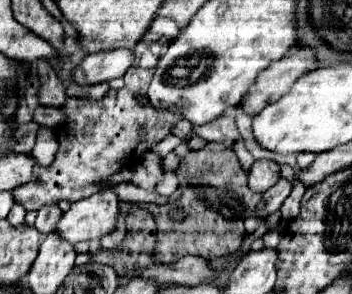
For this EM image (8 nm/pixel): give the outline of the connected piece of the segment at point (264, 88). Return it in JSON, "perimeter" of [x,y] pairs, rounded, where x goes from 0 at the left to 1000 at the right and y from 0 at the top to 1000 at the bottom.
{"perimeter":[[[849,160],[844,173],[787,207],[776,207],[736,262],[730,282],[707,303],[707,316],[696,323],[696,337],[685,344],[685,364],[724,391],[736,384],[753,357],[787,344],[798,323],[810,323],[810,310],[821,310],[821,296],[832,296],[832,282],[855,262],[872,255],[884,235],[901,228],[901,194],[895,173],[884,160]]]}

